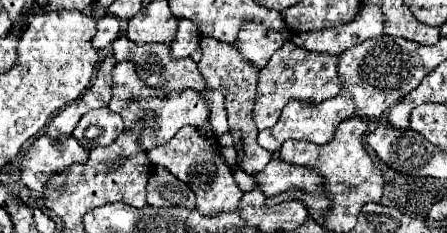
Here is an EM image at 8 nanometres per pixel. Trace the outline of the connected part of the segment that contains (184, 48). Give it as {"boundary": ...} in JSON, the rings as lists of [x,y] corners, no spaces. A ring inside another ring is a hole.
{"boundary":[[[180,20],[180,28],[176,34],[176,40],[170,44],[170,52],[172,52],[172,60],[176,58],[190,58],[192,52],[198,48],[198,28],[192,26],[190,20]]]}

